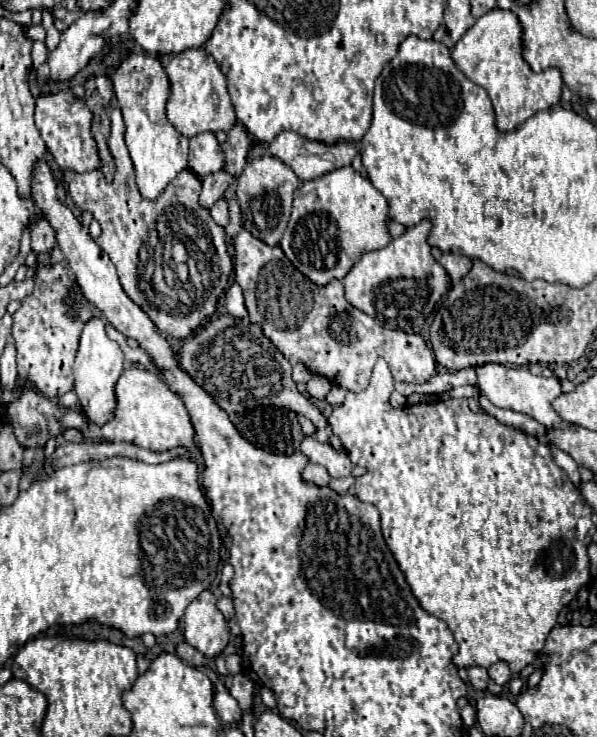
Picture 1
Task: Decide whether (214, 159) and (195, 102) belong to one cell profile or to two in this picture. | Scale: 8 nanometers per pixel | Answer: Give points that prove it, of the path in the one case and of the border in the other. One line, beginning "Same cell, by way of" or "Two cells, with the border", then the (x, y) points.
Two cells, with the border (189, 138), (195, 137), (195, 135), (199, 135), (199, 133), (211, 132), (215, 134)

